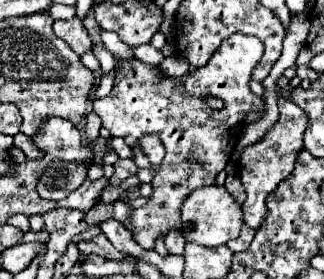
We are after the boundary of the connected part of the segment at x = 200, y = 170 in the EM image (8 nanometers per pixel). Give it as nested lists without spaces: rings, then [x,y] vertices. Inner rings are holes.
[[[236,33],[222,41],[222,47],[212,55],[208,65],[176,79],[164,75],[154,65],[134,59],[118,61],[114,86],[106,97],[94,101],[94,111],[112,137],[122,137],[134,151],[138,167],[150,167],[148,157],[136,145],[142,135],[156,133],[166,147],[166,157],[152,179],[154,189],[146,205],[140,209],[114,205],[114,219],[132,233],[140,247],[154,249],[156,239],[164,239],[172,229],[182,231],[180,207],[184,199],[198,187],[214,185],[218,173],[226,167],[234,153],[238,137],[244,129],[244,117],[252,111],[264,109],[262,97],[256,97],[248,87],[252,69],[258,65],[262,53],[264,45],[260,39]],[[208,95],[222,99],[226,103],[224,109],[208,109],[204,103],[204,97]]]

